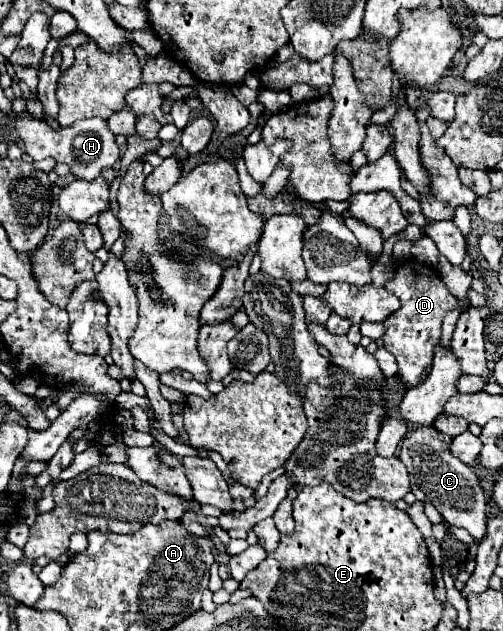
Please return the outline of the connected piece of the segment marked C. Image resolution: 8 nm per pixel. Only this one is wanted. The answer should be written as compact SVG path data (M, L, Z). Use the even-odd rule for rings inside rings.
M433 426L417 428L401 442L399 458L409 470L411 490L417 500L431 502L451 526L465 528L475 540L481 540L485 536L487 518L483 488L479 486L479 478L475 476L475 472L449 452L449 444L451 438L447 440L447 436Z

